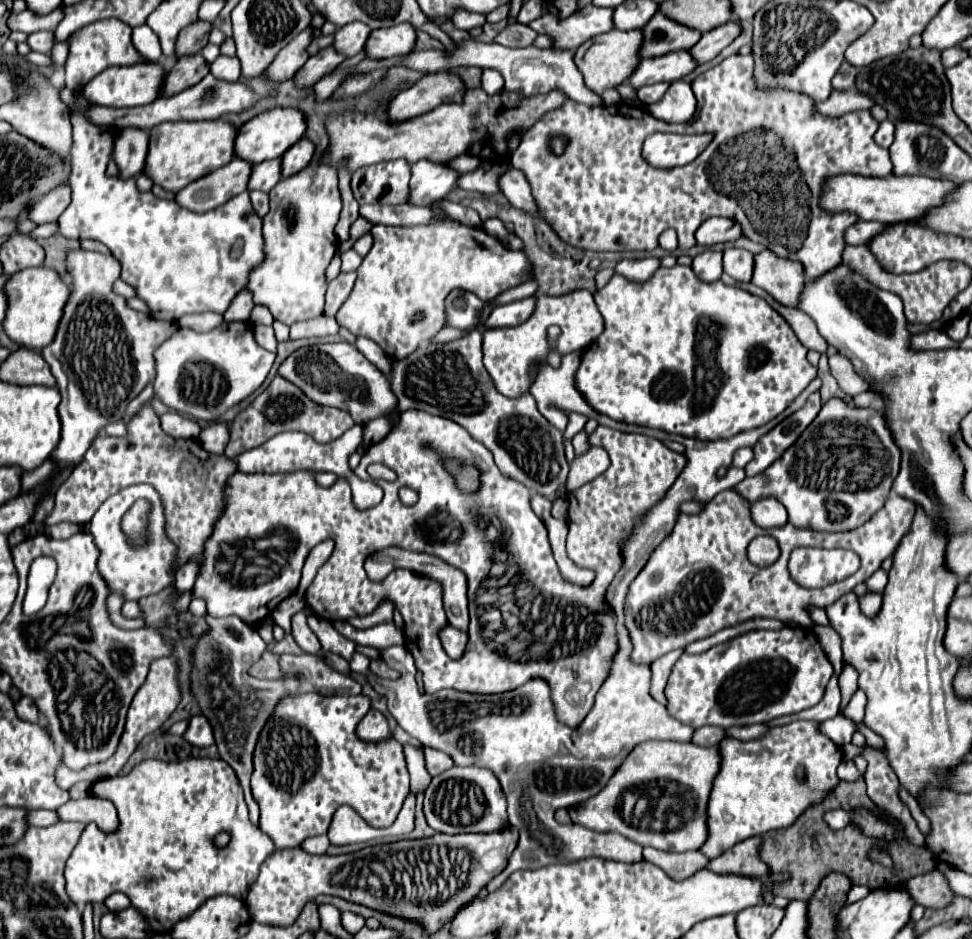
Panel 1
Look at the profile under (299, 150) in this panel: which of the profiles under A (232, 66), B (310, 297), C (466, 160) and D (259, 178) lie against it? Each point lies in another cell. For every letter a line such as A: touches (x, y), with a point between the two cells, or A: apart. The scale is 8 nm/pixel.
A: apart
B: touches (300, 169)
C: apart
D: touches (281, 167)

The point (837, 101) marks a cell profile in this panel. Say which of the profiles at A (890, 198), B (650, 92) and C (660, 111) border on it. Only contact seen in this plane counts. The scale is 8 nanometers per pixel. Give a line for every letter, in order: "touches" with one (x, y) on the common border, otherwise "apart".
A: apart
B: apart
C: apart

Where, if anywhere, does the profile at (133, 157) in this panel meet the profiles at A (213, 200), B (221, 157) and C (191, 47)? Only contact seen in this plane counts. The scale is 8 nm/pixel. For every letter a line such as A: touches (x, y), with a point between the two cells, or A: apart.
A: apart
B: touches (146, 151)
C: apart

